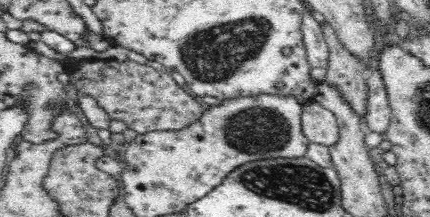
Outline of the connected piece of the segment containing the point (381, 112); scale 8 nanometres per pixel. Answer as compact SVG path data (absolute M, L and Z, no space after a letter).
M375 68L367 76L367 92L369 92L369 114L367 114L367 128L369 132L379 132L383 134L393 116L393 108L389 102L387 86L383 80L381 68Z

